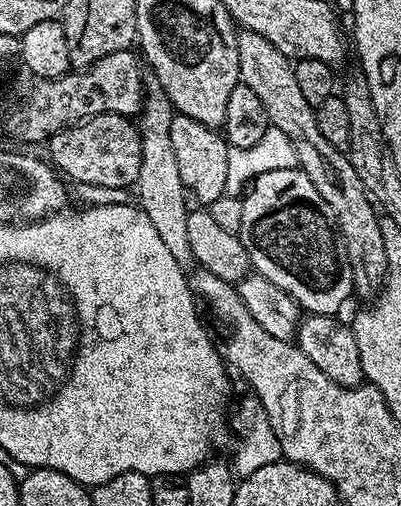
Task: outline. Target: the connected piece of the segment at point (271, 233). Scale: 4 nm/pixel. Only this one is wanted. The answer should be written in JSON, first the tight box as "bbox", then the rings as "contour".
{"bbox":[239,168,354,314],"contour":[[[279,168],[279,172],[263,172],[254,178],[241,198],[243,204],[243,224],[239,237],[249,257],[249,265],[262,274],[271,284],[287,292],[296,300],[302,311],[309,314],[338,313],[337,309],[354,293],[351,264],[347,260],[347,248],[337,230],[337,220],[333,210],[319,196],[315,184],[307,180],[300,168]]]}

